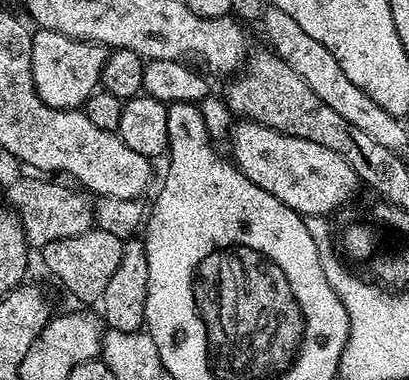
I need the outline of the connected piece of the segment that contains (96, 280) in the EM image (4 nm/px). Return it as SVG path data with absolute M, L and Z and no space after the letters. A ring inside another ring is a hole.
M98 228L86 230L81 236L69 236L65 240L53 240L41 247L43 262L47 270L76 298L76 303L98 303L102 299L109 279L121 264L124 239L115 238L112 233Z

